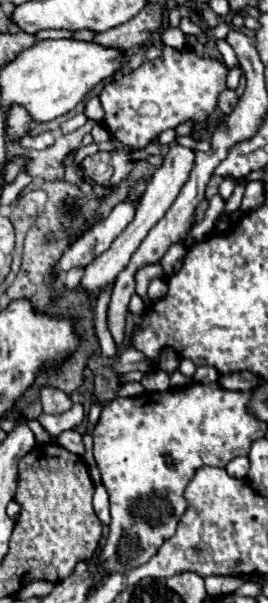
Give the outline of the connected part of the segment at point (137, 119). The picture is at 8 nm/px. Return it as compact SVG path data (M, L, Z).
M163 46L163 56L145 62L141 68L109 82L101 92L107 130L115 140L141 150L163 130L177 128L185 120L193 120L197 130L205 128L207 118L217 106L217 96L225 90L227 68L213 58L199 58L195 52L177 52Z

